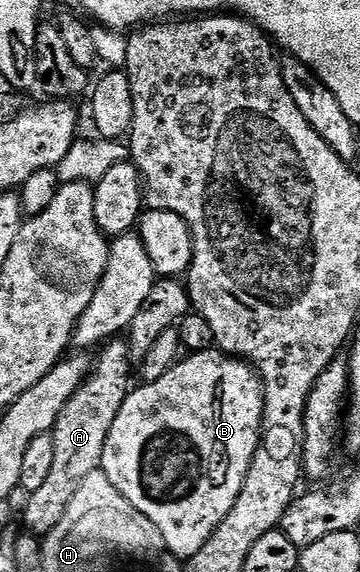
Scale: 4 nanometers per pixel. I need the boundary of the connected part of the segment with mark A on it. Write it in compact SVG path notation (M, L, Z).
M112 338L106 341L98 349L97 355L99 355L99 360L97 356L91 373L87 376L87 381L80 386L77 394L73 394L73 398L69 398L69 402L55 420L55 427L49 433L55 447L53 470L49 470L49 478L45 478L41 490L30 493L26 497L27 505L23 508L22 527L28 533L40 538L45 537L57 526L81 481L89 473L100 471L105 438L109 438L113 418L117 418L127 393L132 387L131 367L133 364L131 350L127 347L126 339Z

